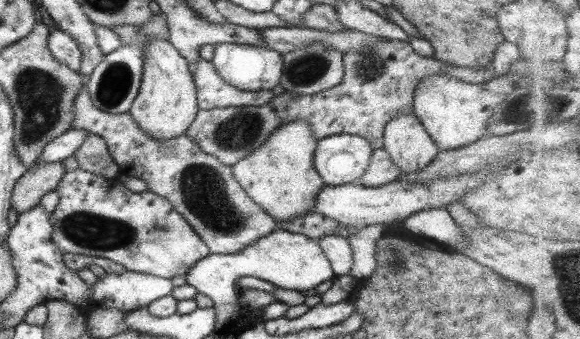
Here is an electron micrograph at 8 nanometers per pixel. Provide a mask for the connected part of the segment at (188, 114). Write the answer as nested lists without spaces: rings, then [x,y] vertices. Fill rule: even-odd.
[[[149,38],[143,45],[142,72],[137,95],[128,109],[143,132],[154,140],[180,136],[199,111],[187,60],[167,40]]]

